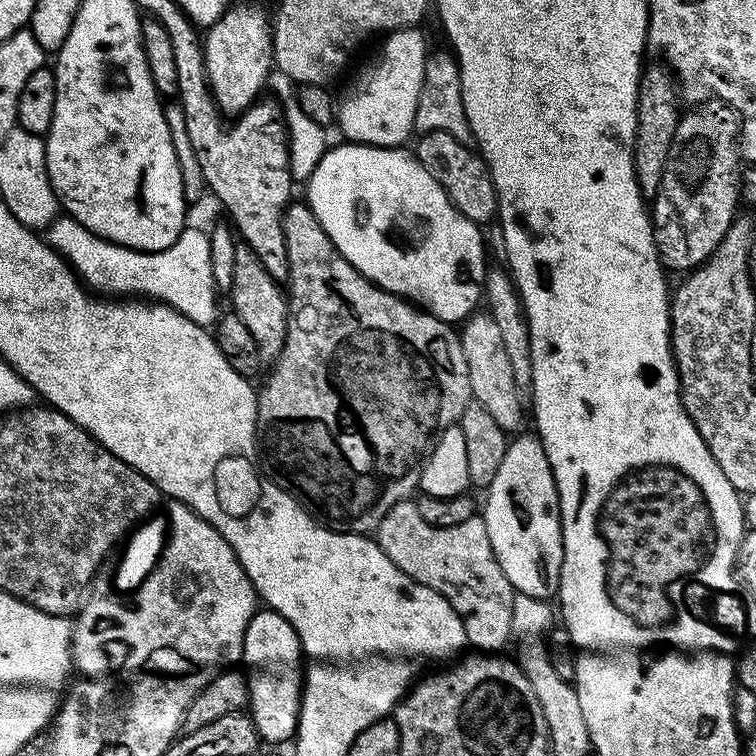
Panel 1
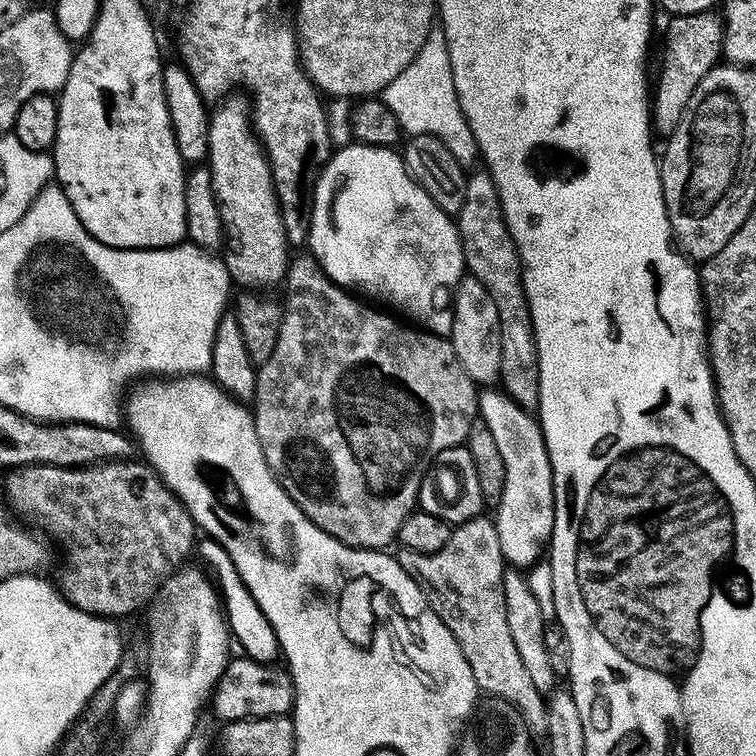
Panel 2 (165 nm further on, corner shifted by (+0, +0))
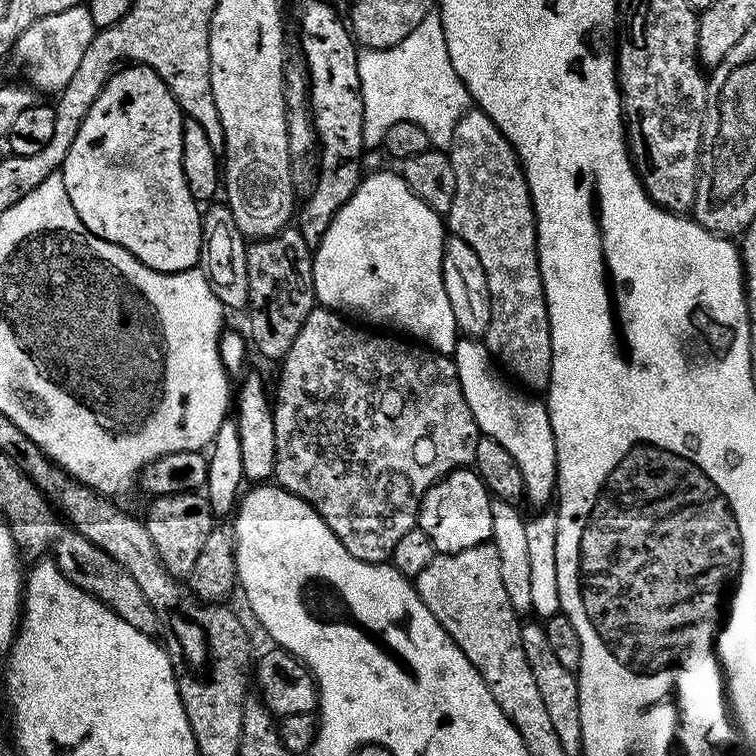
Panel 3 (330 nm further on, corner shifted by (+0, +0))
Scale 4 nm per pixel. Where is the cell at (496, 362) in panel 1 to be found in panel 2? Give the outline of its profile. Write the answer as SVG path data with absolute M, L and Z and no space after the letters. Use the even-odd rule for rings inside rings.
M466 274L460 280L452 299L452 326L448 337L458 355L462 368L480 386L488 386L499 379L501 366L501 334L498 310L480 280Z

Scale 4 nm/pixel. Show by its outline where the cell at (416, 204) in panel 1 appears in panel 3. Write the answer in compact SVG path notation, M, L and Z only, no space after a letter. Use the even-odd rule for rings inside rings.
M399 171L372 172L369 176L367 173L342 210L334 214L320 243L315 245L312 273L316 304L333 310L349 308L352 312L365 312L374 323L385 324L388 327L385 329L396 327L397 333L413 336L408 338L431 351L452 356L456 350L458 331L442 278L445 239L446 224L441 213L426 206L426 202L414 194Z

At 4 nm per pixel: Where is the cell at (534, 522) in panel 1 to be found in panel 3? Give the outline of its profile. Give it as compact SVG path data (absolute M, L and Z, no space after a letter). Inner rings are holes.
M457 339L454 359L462 394L466 394L466 406L470 406L470 414L474 414L474 422L481 433L494 438L494 442L502 442L502 446L510 450L510 458L514 458L514 462L518 462L518 470L522 470L526 500L540 504L536 506L547 505L544 503L553 499L556 490L556 443L547 403L540 401L539 404L538 401L531 400L536 398L513 387L498 371L487 348L479 339Z

